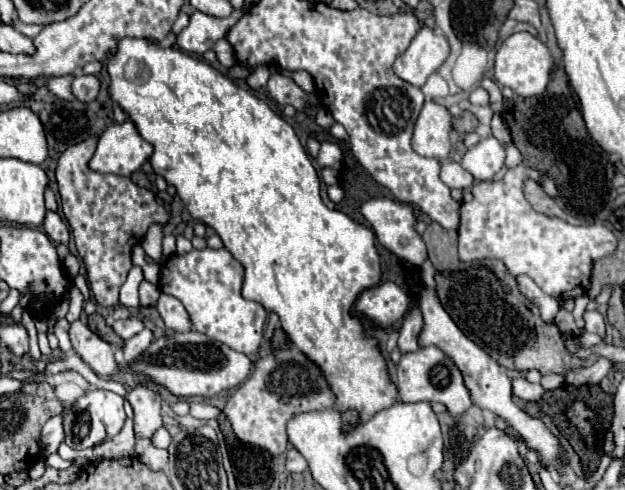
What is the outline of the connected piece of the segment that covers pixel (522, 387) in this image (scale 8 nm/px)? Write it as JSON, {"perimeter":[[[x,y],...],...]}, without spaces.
{"perimeter":[[[524,378],[512,380],[512,386],[514,386],[514,394],[526,402],[538,402],[544,394],[544,388],[540,384],[530,384]]]}

